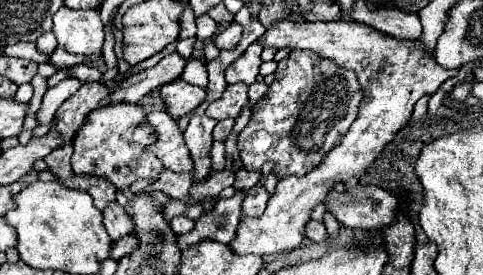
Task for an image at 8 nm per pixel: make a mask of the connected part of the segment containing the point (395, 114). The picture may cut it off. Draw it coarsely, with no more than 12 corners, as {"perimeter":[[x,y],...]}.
{"perimeter":[[355,21],[277,23],[265,47],[353,69],[365,99],[311,173],[243,217],[237,255],[293,251],[315,205],[359,177],[459,69]]}

